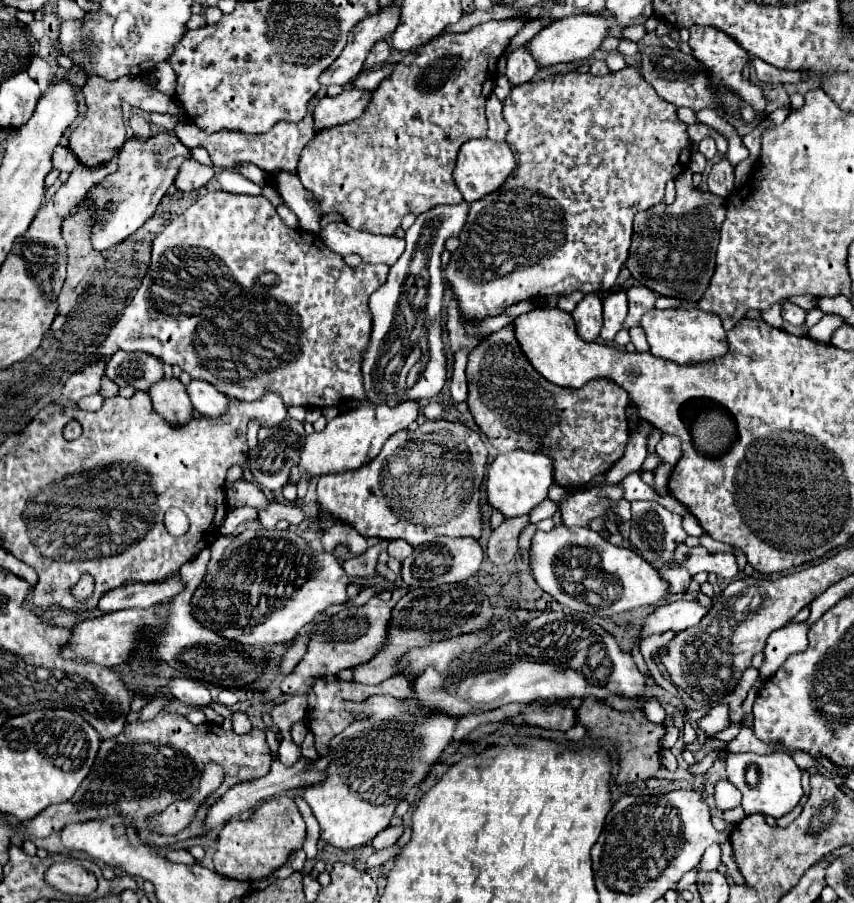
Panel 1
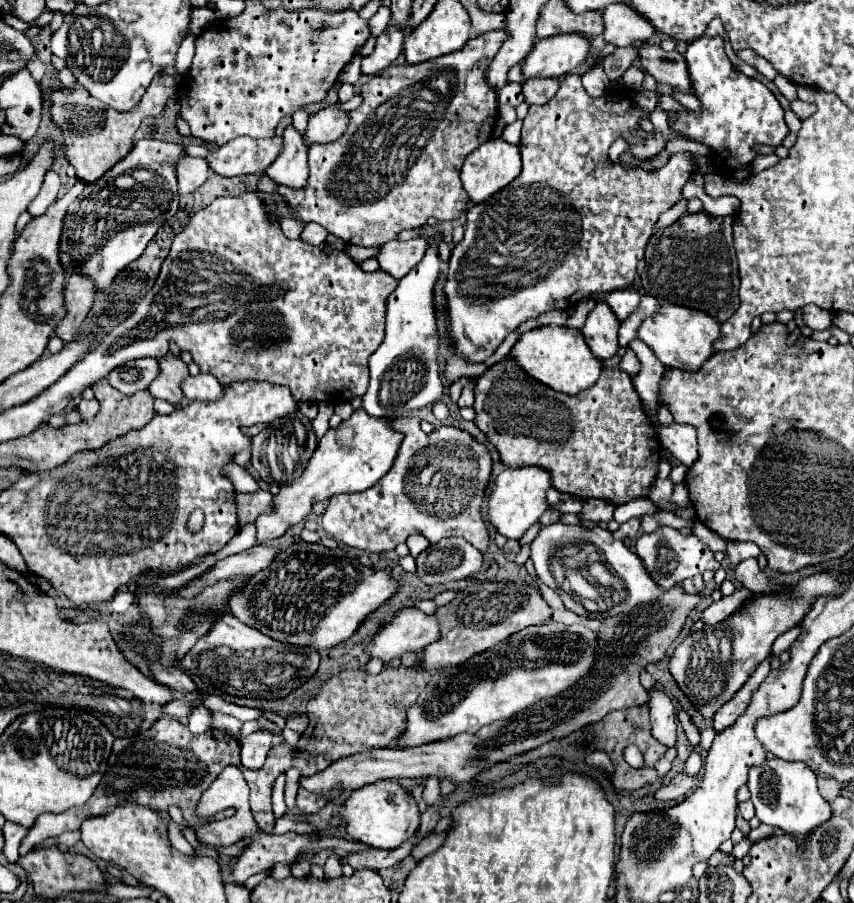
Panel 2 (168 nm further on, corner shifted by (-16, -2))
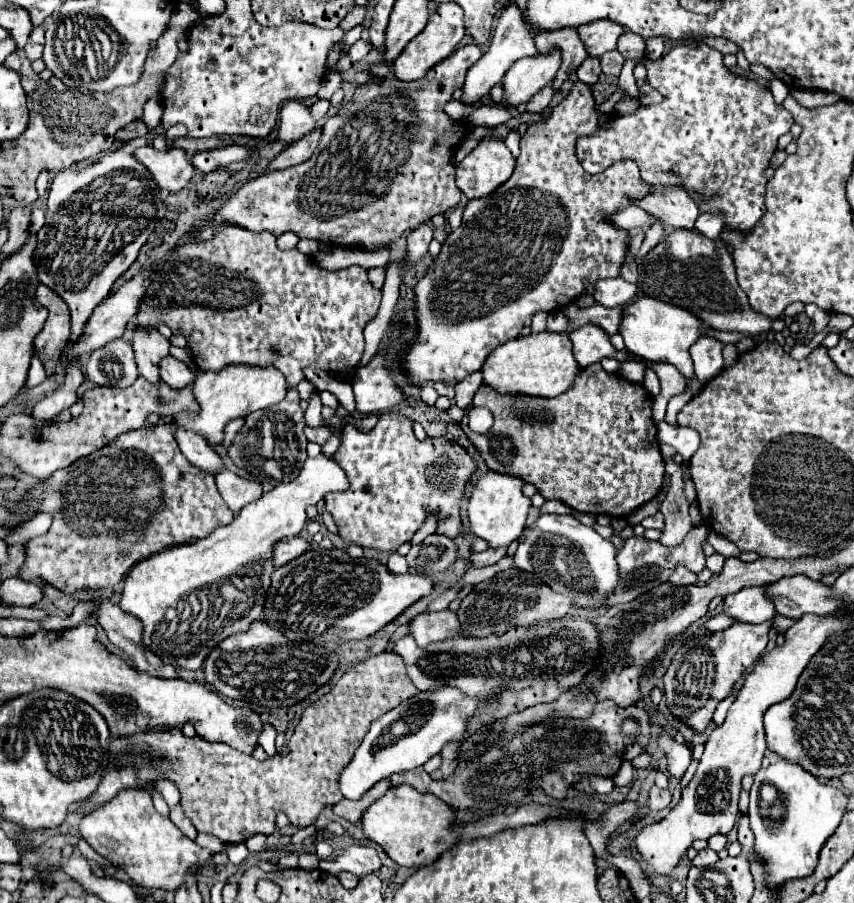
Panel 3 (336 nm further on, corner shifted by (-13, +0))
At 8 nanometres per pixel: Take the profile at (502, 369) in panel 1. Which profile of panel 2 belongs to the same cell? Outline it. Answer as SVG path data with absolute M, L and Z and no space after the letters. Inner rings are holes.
M508 354L476 380L474 394L474 422L498 448L500 460L506 466L542 466L552 472L554 488L582 500L600 498L614 504L624 504L628 500L648 496L648 490L656 480L662 448L656 430L642 408L642 400L632 384L632 378L616 364L606 362L600 380L592 388L570 396L560 394L546 384L540 384L538 380L532 380L532 376L528 376L524 368L516 366L516 360L512 360L512 356Z

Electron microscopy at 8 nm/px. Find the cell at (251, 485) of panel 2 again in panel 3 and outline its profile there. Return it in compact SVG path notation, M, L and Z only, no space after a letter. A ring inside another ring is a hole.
M177 430L175 438L177 438L177 444L179 444L183 456L191 464L195 464L201 470L207 470L211 474L215 474L217 470L223 468L221 458L211 450L211 446L205 442L205 438L201 438L201 434L193 434L191 430Z

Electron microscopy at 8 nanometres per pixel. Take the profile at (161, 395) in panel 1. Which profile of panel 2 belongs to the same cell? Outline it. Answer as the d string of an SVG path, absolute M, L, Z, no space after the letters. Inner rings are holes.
M168 354L166 358L160 358L160 376L150 384L148 392L170 402L172 406L180 406L184 402L184 392L180 390L180 384L188 376L188 366L180 358Z

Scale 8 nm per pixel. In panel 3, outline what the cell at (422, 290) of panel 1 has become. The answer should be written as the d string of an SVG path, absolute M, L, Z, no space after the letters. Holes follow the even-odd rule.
M385 354L373 356L367 366L357 368L357 374L353 378L351 386L355 392L357 412L365 416L379 410L389 410L403 400L399 386L395 386L393 382L395 372L385 368L385 360Z

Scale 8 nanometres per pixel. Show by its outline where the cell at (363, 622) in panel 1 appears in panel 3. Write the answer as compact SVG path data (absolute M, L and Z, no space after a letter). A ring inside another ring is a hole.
M443 610L443 612L423 612L415 616L411 626L411 636L417 640L421 648L425 648L431 642L447 640L457 634L461 634L461 622L455 612Z

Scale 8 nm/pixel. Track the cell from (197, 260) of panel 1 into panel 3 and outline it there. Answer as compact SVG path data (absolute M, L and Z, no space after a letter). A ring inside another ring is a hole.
M225 224L225 226L219 226L217 228L217 234L213 240L209 242L197 242L193 238L193 234L189 234L185 238L185 244L173 248L161 268L161 272L157 272L147 288L147 294L145 298L141 300L141 306L139 306L139 314L137 314L137 320L139 320L139 326L137 328L147 328L147 326L157 326L159 322L165 322L173 334L183 334L187 338L187 346L193 354L193 360L197 364L199 370L221 370L225 364L251 364L251 366L263 366L267 362L271 362L273 366L277 366L285 378L287 378L287 386L297 386L305 376L303 376L303 368L305 366L317 366L329 374L343 374L343 376L349 376L351 372L357 370L359 366L359 360L361 360L361 354L363 354L363 348L365 348L365 340L363 340L363 328L369 320L375 318L377 310L379 310L379 304L381 304L381 290L373 288L369 278L367 278L367 272L359 266L351 266L351 268L345 268L345 270L339 270L339 272L327 272L327 270L321 270L309 256L301 254L297 248L293 250L279 250L277 244L275 244L275 236L269 234L269 232L249 232L245 228L239 228L239 226L231 226L231 224ZM271 348L277 348L279 354L273 354Z

